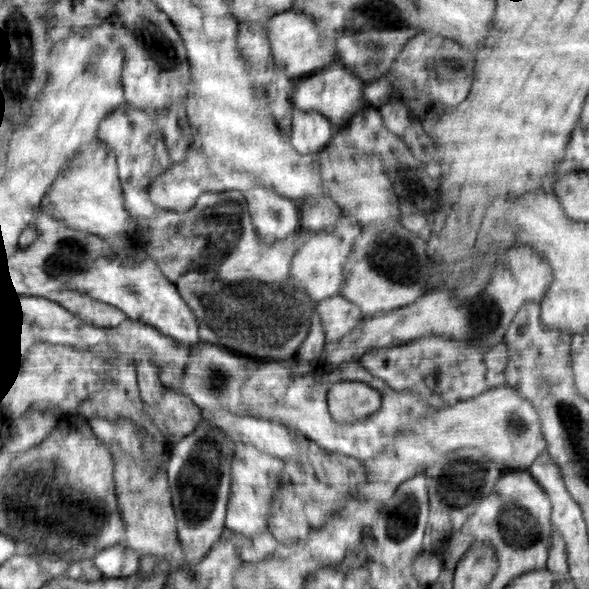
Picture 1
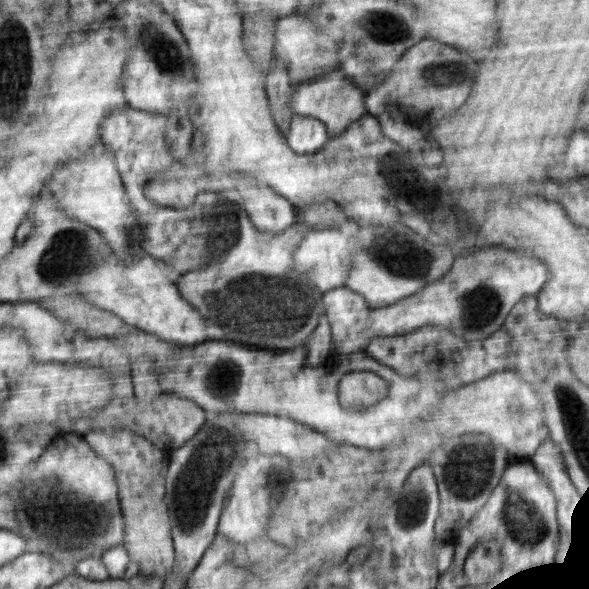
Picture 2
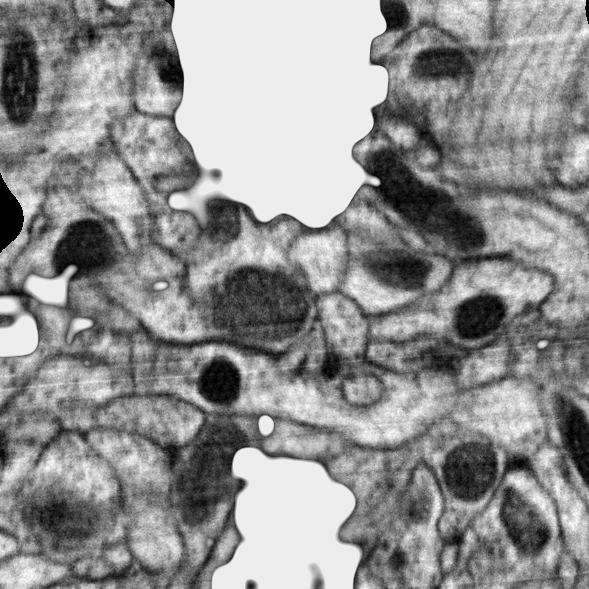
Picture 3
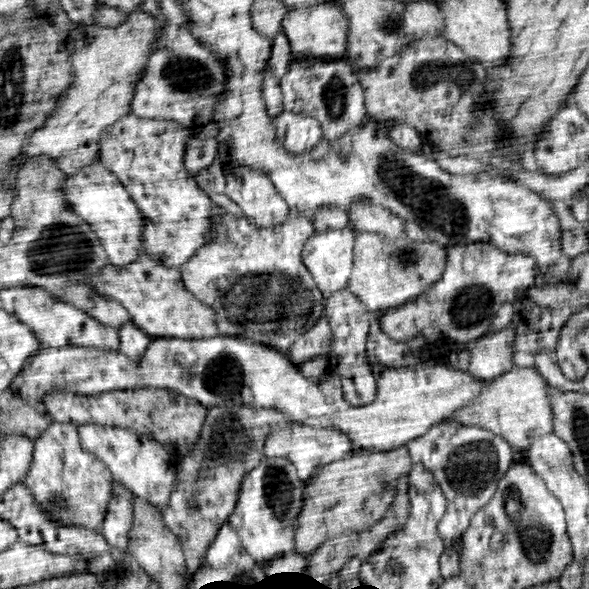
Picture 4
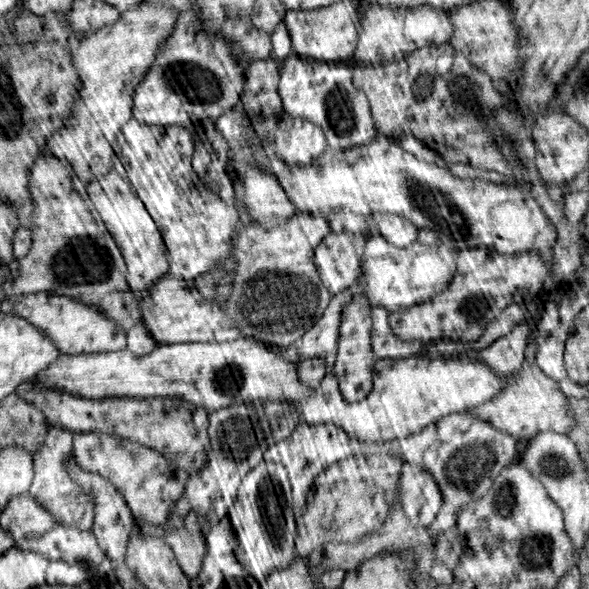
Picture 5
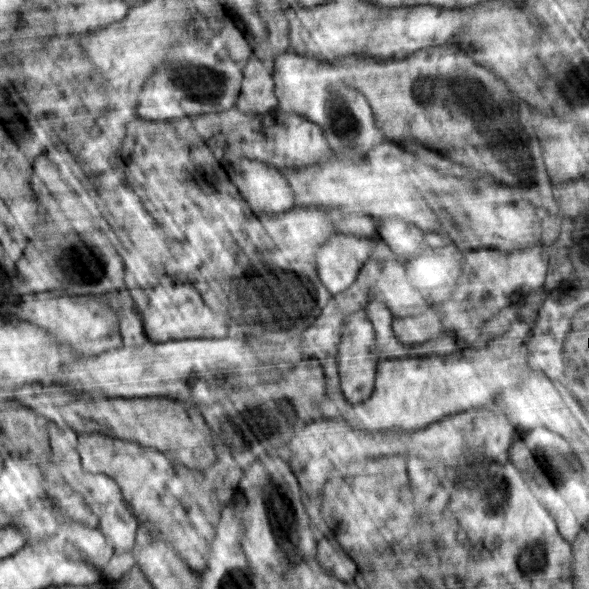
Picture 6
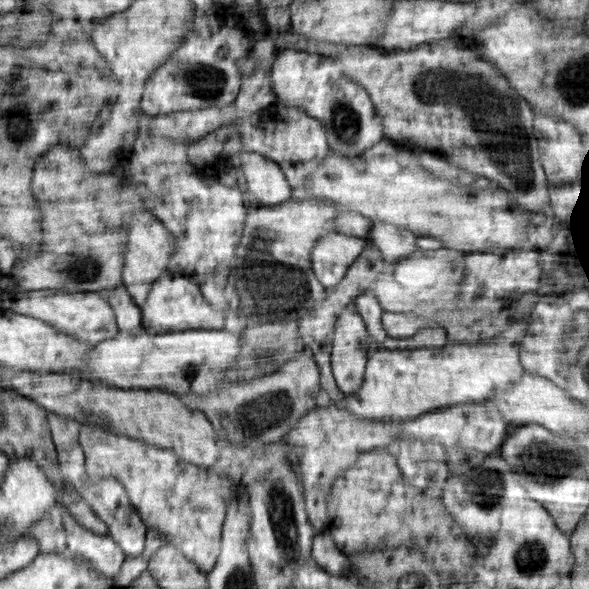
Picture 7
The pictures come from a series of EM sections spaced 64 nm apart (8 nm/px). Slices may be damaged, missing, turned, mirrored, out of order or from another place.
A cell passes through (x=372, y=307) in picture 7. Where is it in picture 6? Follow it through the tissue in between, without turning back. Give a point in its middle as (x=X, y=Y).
(x=387, y=341)

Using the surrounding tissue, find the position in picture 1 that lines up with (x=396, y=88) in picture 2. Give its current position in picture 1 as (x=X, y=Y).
(x=398, y=79)

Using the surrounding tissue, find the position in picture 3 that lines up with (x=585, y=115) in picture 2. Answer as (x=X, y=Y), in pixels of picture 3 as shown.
(x=583, y=112)

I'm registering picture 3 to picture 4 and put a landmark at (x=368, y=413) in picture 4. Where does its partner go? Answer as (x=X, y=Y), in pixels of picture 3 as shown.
(x=371, y=411)

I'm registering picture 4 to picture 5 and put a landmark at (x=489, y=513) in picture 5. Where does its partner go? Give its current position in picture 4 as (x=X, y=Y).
(x=492, y=512)

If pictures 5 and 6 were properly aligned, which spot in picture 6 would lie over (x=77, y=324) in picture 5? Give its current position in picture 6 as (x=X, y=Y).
(x=76, y=327)

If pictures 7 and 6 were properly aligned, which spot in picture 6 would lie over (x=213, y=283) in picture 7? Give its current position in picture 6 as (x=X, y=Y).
(x=214, y=292)

